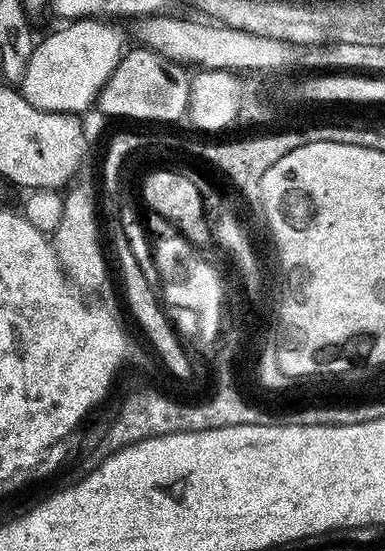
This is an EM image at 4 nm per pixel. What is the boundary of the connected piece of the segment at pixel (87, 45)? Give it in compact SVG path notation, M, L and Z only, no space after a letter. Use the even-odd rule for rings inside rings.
M84 17L79 20L69 21L61 30L53 32L49 38L44 38L35 43L33 54L29 63L26 64L24 79L19 82L18 89L34 108L39 110L49 110L59 114L79 115L80 110L84 110L89 105L95 103L100 95L100 90L106 84L106 80L114 72L114 68L120 62L125 53L124 38L120 35L120 30L108 20L97 20L95 17Z

